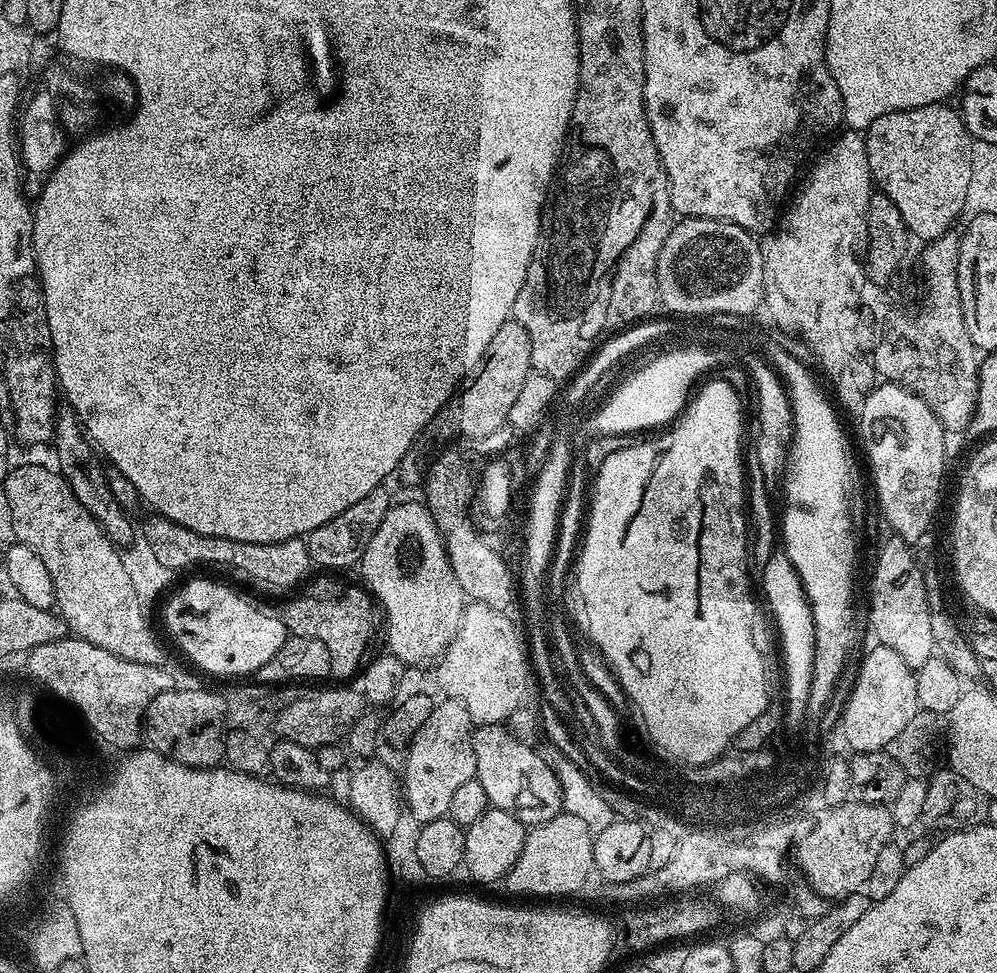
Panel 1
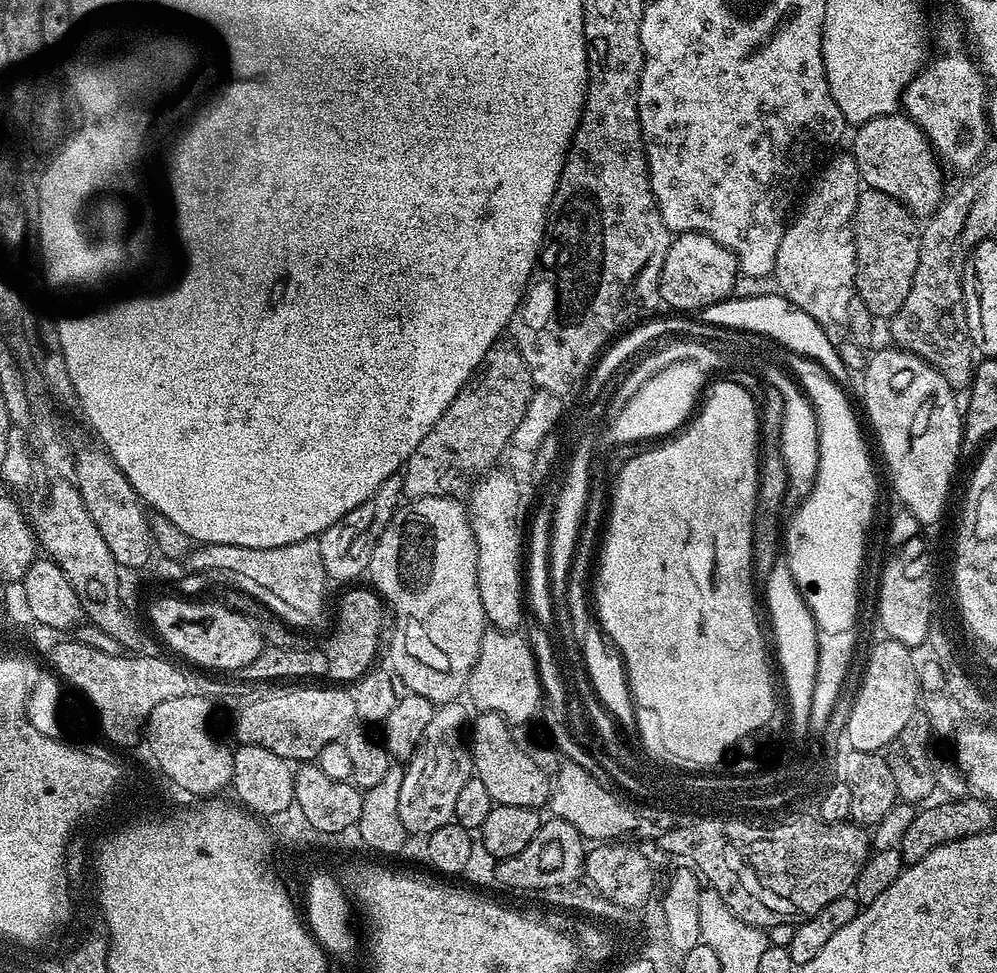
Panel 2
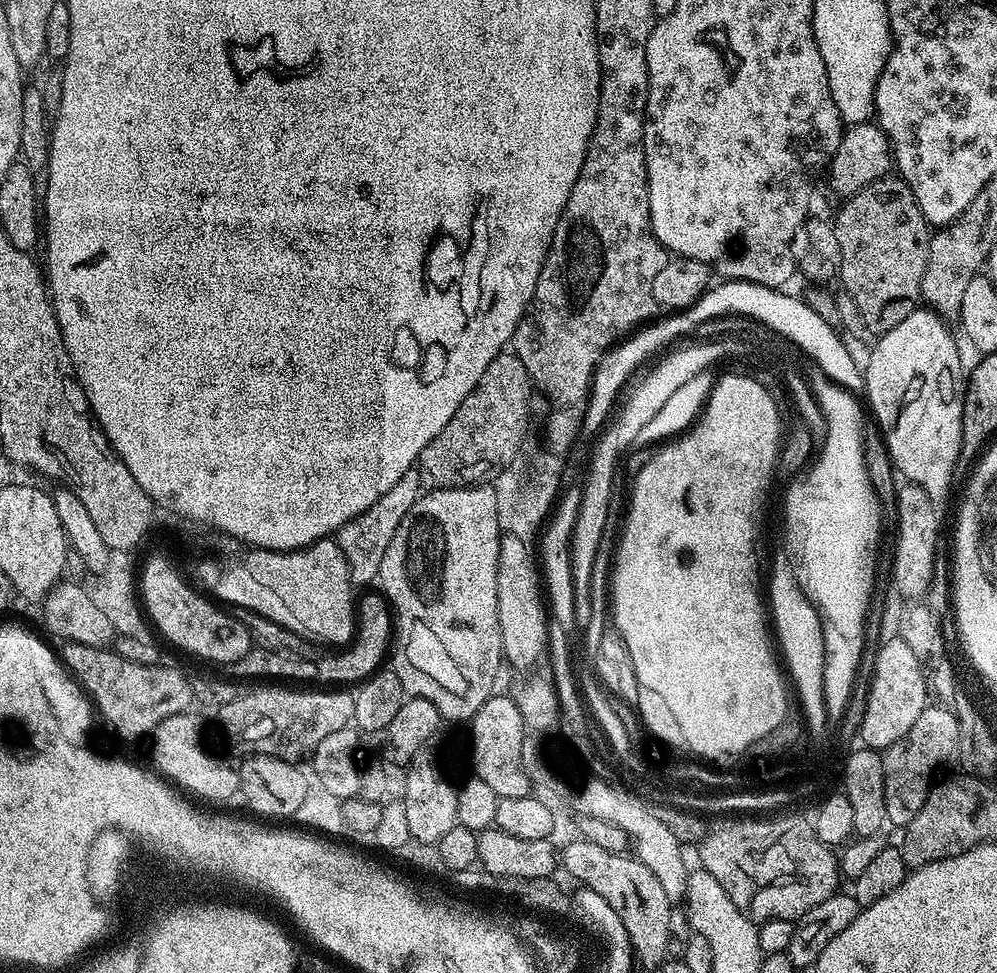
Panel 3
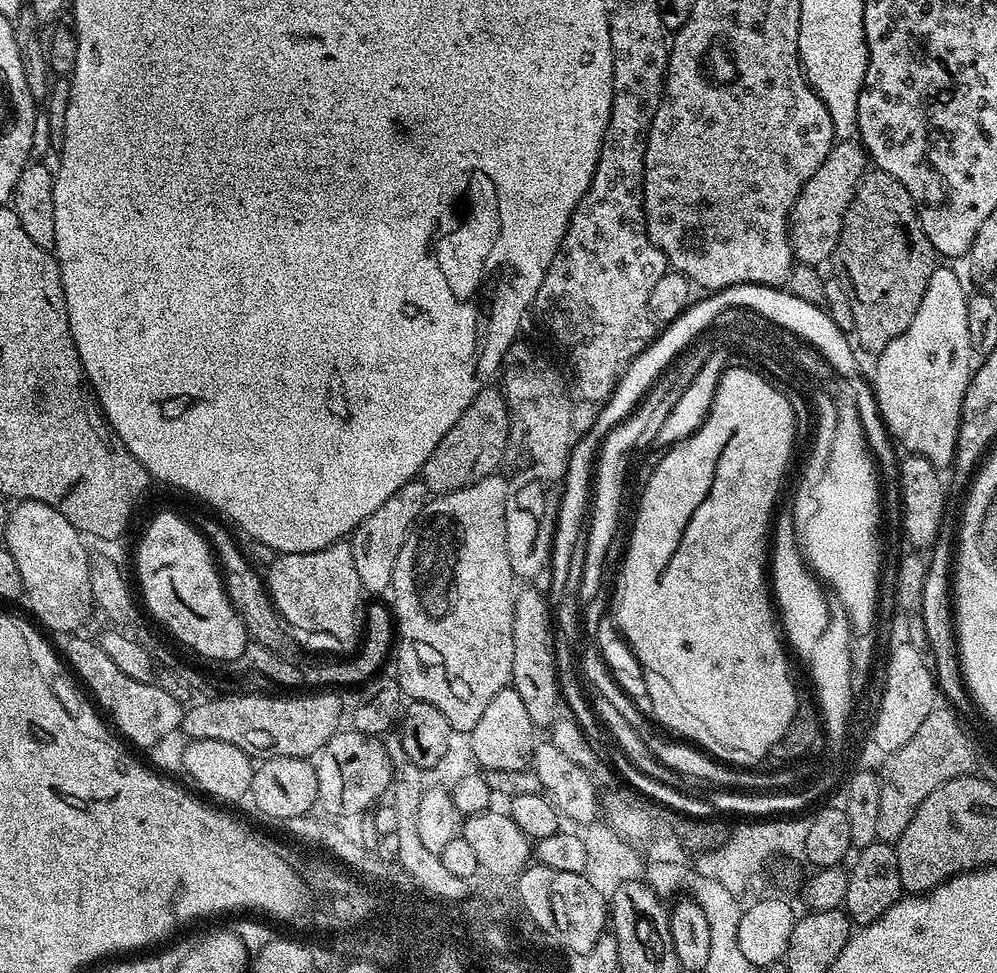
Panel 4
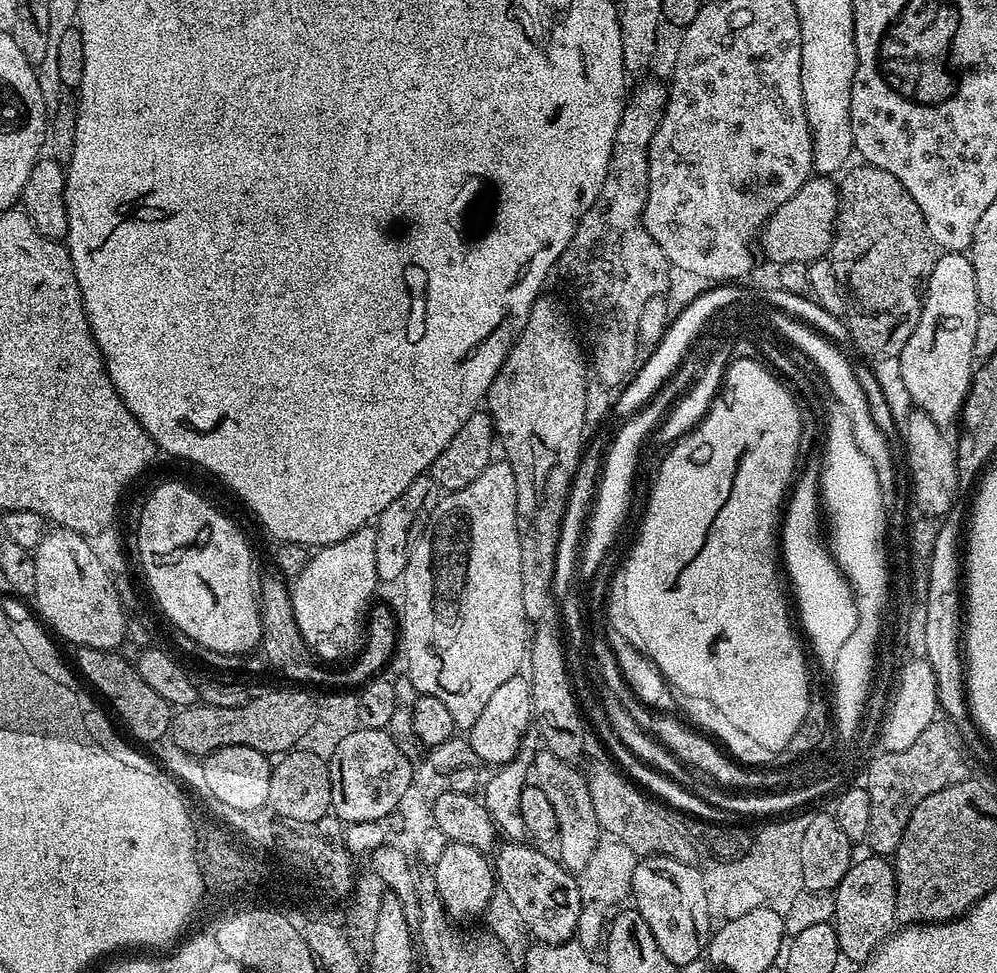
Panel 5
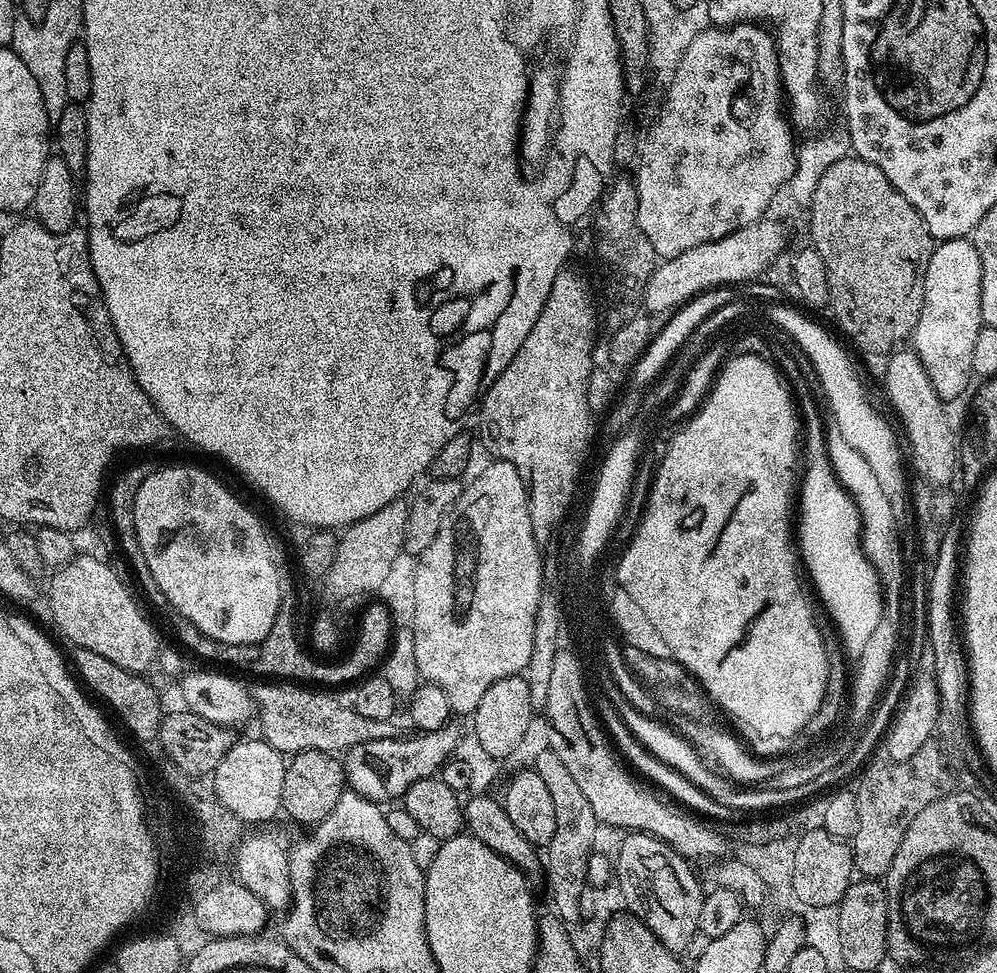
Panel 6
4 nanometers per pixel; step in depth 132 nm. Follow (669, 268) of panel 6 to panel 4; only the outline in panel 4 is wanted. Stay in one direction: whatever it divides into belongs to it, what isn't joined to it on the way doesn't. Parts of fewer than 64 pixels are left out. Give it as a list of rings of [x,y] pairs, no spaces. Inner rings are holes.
[[[841,140],[833,143],[830,154],[826,154],[826,162],[822,162],[822,166],[814,170],[810,182],[802,186],[802,194],[798,194],[792,212],[788,215],[788,241],[792,244],[793,257],[799,263],[824,266],[831,261],[833,245],[816,244],[816,240],[832,242],[840,235],[846,210],[869,164],[868,153],[856,140]]]

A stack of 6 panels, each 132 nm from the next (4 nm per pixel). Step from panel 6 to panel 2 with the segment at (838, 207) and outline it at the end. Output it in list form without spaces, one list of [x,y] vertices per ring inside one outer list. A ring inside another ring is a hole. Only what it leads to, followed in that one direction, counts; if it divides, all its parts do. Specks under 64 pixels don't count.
[[[865,187],[858,198],[852,229],[856,239],[856,291],[859,303],[872,312],[873,317],[890,318],[902,310],[906,294],[914,282],[914,270],[918,270],[921,225],[917,217],[902,202]]]

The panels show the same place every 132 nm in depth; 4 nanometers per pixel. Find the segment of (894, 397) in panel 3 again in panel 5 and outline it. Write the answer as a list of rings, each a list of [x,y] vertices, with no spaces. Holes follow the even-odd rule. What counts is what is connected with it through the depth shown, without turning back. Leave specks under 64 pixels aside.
[[[944,252],[937,255],[936,265],[930,274],[926,291],[924,294],[924,309],[918,318],[918,326],[914,326],[914,334],[910,334],[910,342],[906,342],[906,346],[901,350],[898,357],[898,365],[900,364],[900,380],[904,383],[904,388],[908,391],[908,396],[913,400],[915,407],[919,411],[924,412],[933,422],[941,426],[949,426],[948,424],[957,423],[958,417],[961,415],[964,407],[964,399],[968,397],[968,388],[972,385],[972,377],[974,375],[974,329],[978,326],[978,318],[981,314],[980,299],[978,298],[978,290],[974,282],[974,266],[971,259],[963,252]]]

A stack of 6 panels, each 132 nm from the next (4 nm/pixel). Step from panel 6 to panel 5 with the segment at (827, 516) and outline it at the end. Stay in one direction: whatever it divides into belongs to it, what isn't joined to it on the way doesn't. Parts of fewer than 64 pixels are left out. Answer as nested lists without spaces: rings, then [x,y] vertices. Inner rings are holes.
[[[814,462],[795,477],[782,512],[782,527],[778,543],[782,549],[782,568],[794,597],[798,624],[811,651],[818,658],[828,655],[831,649],[843,644],[855,624],[855,595],[847,578],[840,572],[835,558],[828,550],[825,533],[822,531],[822,493],[820,491],[820,464]]]

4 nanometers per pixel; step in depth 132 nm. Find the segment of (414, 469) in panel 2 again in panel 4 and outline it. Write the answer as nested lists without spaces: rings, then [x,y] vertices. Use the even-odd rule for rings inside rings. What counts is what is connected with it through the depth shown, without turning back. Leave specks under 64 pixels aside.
[[[485,386],[481,392],[464,408],[462,418],[446,430],[442,442],[434,446],[434,454],[426,458],[422,469],[422,479],[428,485],[429,493],[443,494],[462,490],[468,481],[483,476],[492,465],[503,460],[504,434],[510,430],[505,419],[508,407],[504,393],[499,387]]]

